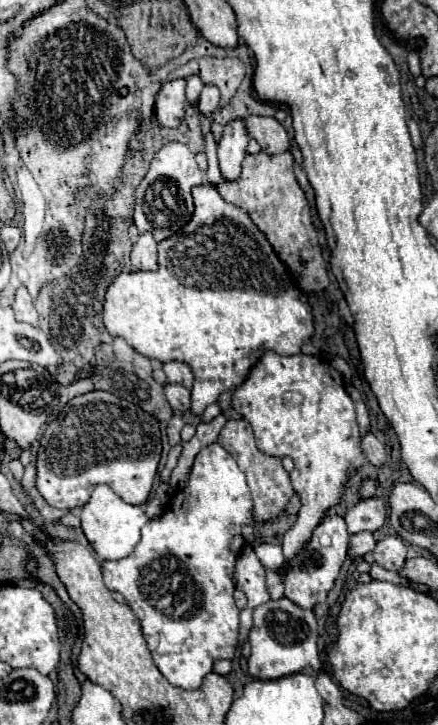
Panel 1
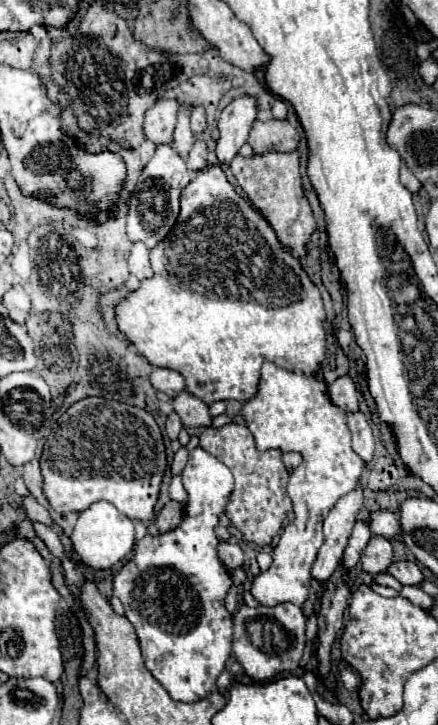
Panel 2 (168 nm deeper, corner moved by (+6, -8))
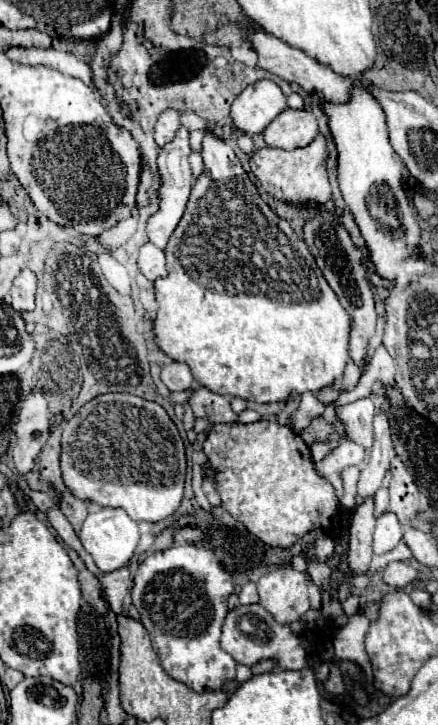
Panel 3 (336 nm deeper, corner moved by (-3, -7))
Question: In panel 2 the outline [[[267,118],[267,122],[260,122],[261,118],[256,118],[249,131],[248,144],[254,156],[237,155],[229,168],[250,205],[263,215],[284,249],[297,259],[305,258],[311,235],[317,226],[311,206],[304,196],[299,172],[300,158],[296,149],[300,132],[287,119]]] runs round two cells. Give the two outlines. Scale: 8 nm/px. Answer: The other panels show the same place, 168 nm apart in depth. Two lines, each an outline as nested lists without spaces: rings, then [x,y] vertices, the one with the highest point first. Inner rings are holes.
[[[256,118],[249,131],[248,144],[254,155],[296,151],[300,132],[287,119],[267,118],[267,122],[260,122],[261,118]]]
[[[296,151],[271,152],[249,157],[237,155],[229,165],[250,205],[263,215],[284,249],[297,259],[307,256],[311,235],[317,228],[311,206],[304,196],[299,160]]]

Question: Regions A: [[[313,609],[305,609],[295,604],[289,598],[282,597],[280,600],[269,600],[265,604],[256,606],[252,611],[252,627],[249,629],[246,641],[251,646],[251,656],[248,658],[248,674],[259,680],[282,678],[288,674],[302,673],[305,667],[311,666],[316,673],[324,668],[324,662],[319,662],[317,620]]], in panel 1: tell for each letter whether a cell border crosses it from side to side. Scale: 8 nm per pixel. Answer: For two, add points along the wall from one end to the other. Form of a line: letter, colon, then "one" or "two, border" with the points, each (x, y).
A: one

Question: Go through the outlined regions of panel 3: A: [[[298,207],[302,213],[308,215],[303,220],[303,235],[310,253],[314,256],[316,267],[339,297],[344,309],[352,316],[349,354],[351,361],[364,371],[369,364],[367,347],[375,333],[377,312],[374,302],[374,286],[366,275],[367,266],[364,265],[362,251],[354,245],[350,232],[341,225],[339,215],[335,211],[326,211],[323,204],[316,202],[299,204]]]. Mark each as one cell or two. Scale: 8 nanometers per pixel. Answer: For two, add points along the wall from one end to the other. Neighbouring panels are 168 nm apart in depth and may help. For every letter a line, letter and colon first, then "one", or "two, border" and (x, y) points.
A: one

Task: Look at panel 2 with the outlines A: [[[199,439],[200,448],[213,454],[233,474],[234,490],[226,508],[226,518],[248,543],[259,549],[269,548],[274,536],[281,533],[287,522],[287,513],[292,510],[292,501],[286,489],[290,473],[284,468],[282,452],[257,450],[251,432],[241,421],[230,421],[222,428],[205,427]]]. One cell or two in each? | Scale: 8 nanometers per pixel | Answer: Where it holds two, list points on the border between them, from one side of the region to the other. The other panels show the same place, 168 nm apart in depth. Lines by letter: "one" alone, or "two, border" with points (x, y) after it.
A: one

